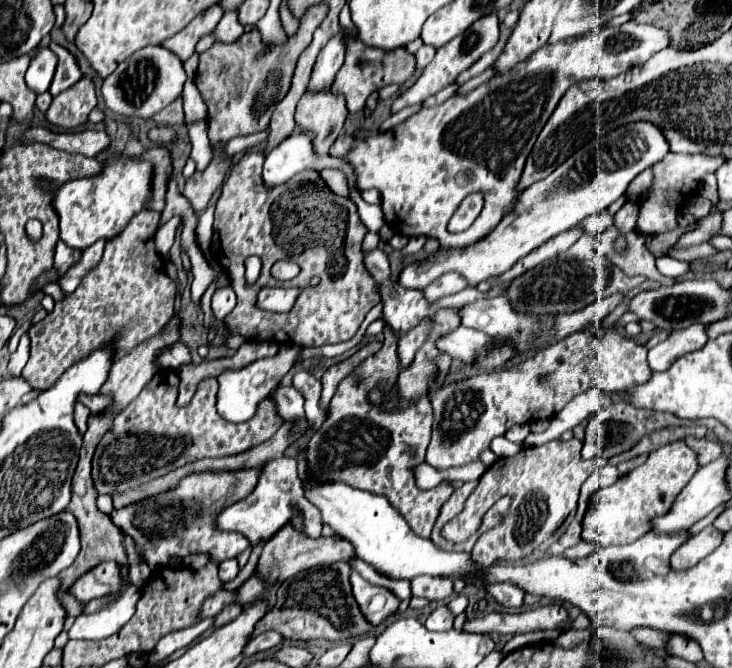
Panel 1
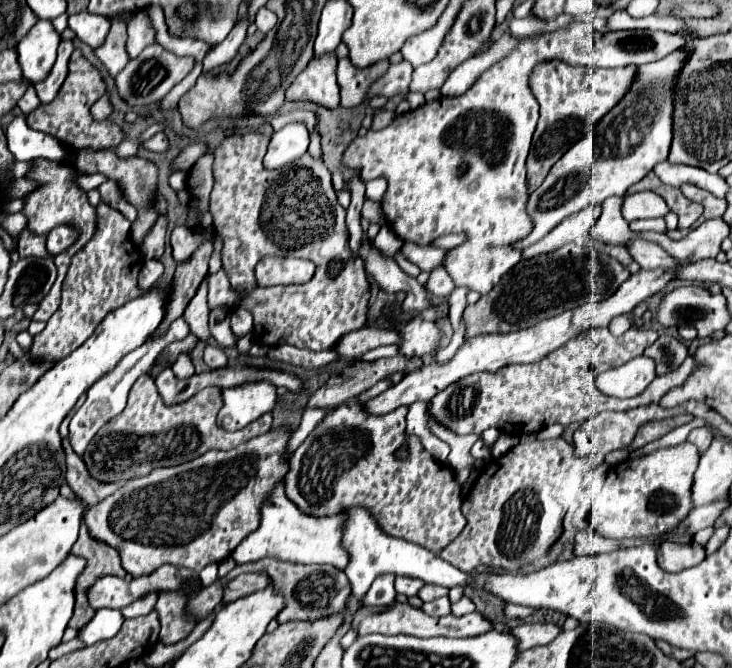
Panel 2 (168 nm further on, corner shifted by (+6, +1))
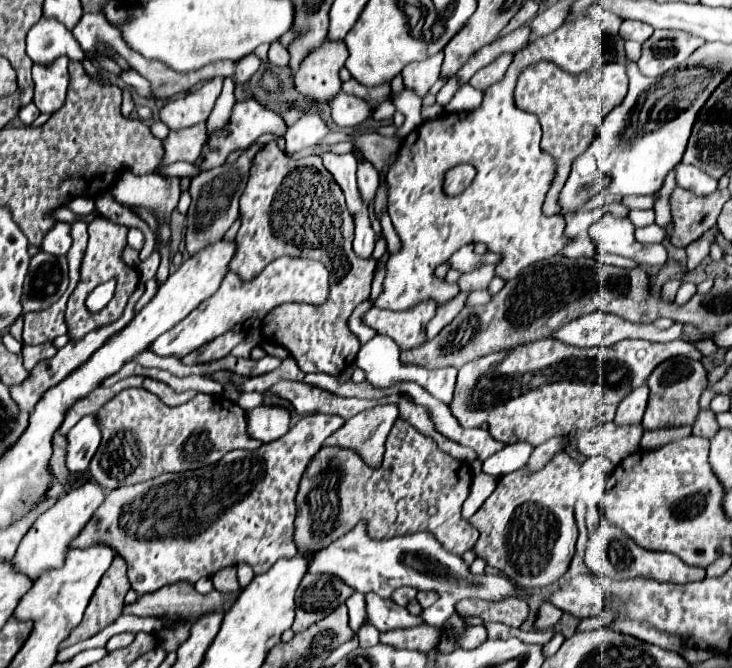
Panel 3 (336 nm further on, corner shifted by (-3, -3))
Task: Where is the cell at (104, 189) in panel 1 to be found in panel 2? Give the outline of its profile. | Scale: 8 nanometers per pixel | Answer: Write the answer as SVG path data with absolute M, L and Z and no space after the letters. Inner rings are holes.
M56 227L46 235L46 249L50 251L50 255L58 255L60 251L66 251L66 247L70 247L70 243L74 243L76 239L76 231L72 227Z

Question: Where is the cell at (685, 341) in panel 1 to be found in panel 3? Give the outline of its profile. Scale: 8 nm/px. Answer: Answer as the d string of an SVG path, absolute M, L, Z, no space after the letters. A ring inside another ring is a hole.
M645 381L643 387L637 387L635 391L631 391L631 395L625 395L619 401L615 423L619 423L619 425L639 423L643 419L645 409L647 409L647 399L649 399L649 387Z

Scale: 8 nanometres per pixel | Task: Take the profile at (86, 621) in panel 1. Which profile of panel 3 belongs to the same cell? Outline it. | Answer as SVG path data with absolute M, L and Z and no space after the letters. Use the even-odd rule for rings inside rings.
M117 633L117 635L113 635L113 637L107 641L105 649L107 649L107 651L115 651L115 649L121 649L121 647L127 647L133 639L135 639L133 633Z

